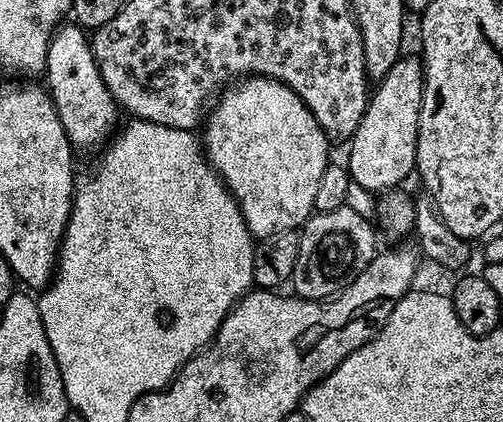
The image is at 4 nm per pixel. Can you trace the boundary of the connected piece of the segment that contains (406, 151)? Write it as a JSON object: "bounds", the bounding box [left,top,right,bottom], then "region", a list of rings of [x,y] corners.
{"bounds":[348,54,423,194],"region":[[[406,54],[396,62],[396,66],[392,66],[392,70],[388,70],[388,74],[384,74],[382,80],[377,81],[370,103],[364,110],[364,118],[360,118],[360,126],[356,126],[354,135],[348,141],[348,147],[350,147],[348,167],[351,181],[357,187],[359,184],[366,192],[381,194],[397,189],[401,185],[398,183],[409,172],[411,175],[415,171],[414,159],[416,158],[416,142],[418,141],[418,119],[422,105],[422,66],[423,63],[417,55],[409,56],[409,54]]]}

